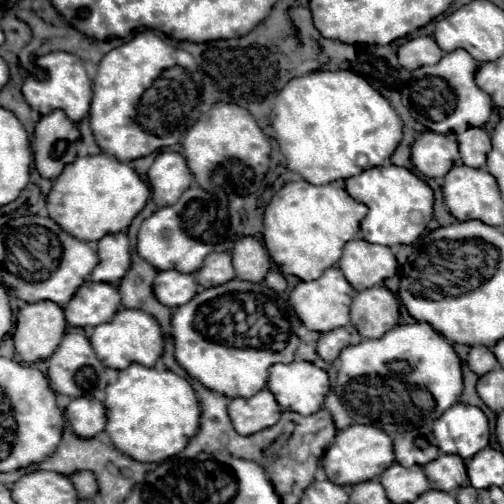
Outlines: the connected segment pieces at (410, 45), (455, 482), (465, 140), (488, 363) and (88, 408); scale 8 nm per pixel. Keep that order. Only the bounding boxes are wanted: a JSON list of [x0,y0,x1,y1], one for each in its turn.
[[398,36,444,70],[424,454,468,492],[458,128,490,168],[468,346,498,376],[64,396,104,438]]

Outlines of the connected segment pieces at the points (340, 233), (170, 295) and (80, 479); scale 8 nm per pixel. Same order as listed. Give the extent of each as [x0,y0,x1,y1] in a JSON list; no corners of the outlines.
[[264,180,366,280],[154,270,196,308],[70,472,98,498]]

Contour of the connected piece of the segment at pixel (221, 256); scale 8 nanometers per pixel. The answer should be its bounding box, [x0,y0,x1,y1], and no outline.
[194,252,234,288]

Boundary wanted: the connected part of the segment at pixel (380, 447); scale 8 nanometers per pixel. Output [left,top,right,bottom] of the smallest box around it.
[322,424,394,486]

